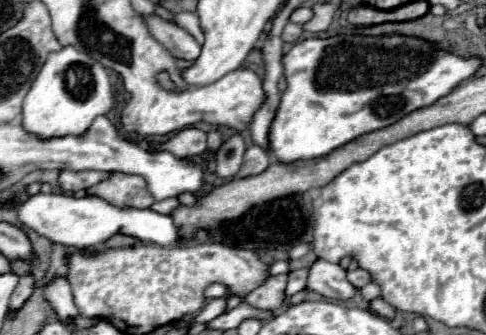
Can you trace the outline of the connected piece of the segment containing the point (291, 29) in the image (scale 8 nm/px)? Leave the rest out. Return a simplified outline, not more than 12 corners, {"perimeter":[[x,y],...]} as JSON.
{"perimeter":[[287,22],[281,38],[283,42],[297,42],[303,26]]}

